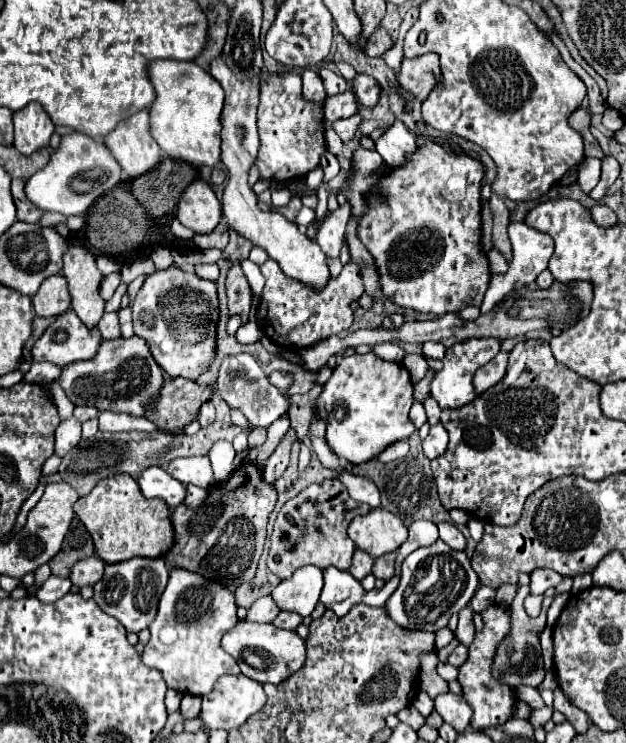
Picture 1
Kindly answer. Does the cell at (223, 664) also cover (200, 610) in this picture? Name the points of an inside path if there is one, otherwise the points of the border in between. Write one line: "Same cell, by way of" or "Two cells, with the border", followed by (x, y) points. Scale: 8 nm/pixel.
Same cell, by way of (205, 641)

